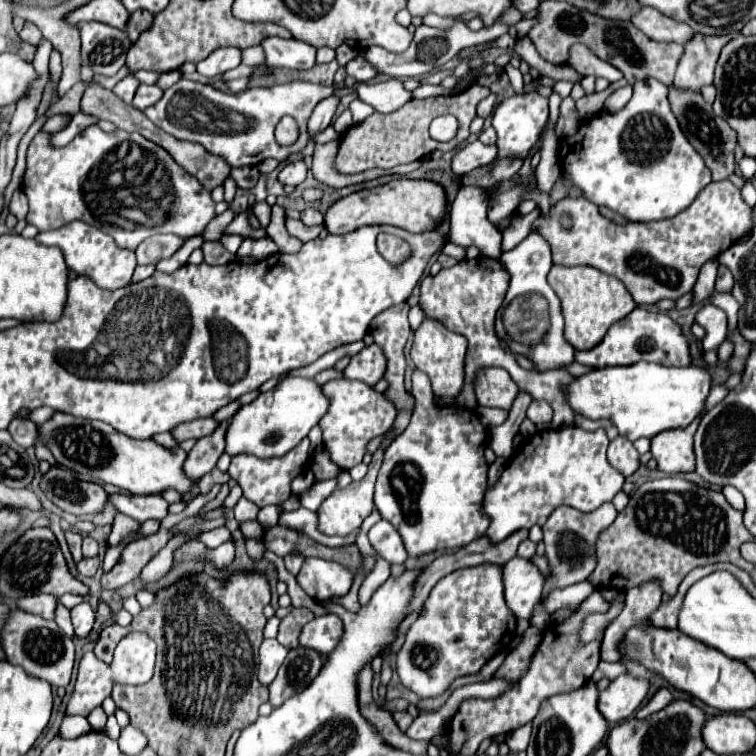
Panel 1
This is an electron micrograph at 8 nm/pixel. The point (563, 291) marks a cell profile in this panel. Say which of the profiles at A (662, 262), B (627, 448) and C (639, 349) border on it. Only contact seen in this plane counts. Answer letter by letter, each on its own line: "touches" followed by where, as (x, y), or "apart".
A: touches (602, 272)
B: apart
C: touches (607, 330)

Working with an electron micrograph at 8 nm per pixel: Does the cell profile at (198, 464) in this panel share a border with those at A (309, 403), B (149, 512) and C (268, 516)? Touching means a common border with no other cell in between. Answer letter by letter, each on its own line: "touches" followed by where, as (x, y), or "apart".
A: touches (224, 435)
B: apart
C: apart

